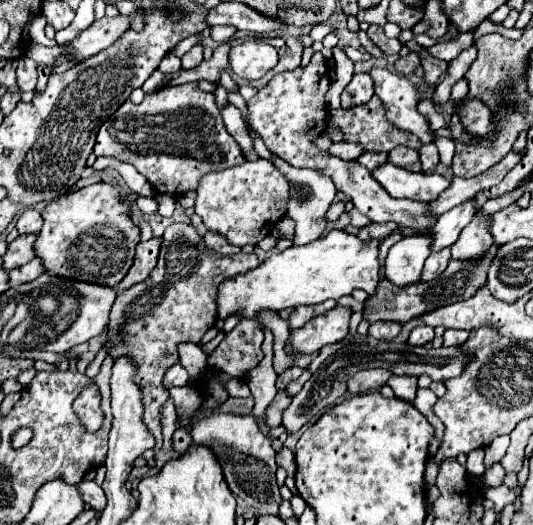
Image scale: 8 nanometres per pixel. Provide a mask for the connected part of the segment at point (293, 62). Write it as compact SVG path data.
M283 35L283 37L275 37L275 39L269 39L269 45L273 45L277 51L279 51L279 63L277 67L273 67L263 78L259 81L251 81L251 85L255 89L261 89L263 85L267 83L281 71L285 69L295 69L301 65L301 53L303 53L303 43L297 39L297 37L289 37L289 35Z

